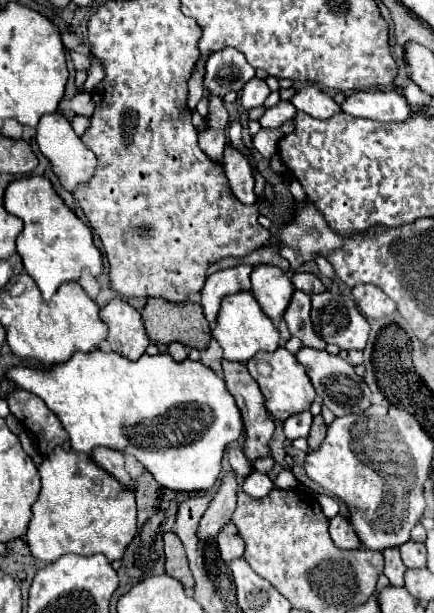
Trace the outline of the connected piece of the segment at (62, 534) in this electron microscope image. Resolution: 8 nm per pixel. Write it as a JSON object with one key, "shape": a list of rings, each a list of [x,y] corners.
{"shape":[[[56,446],[50,454],[46,454],[38,466],[40,472],[40,496],[32,504],[32,518],[26,532],[26,542],[34,558],[42,562],[56,562],[64,554],[104,554],[108,562],[120,560],[128,548],[128,544],[136,536],[136,496],[130,488],[114,480],[106,470],[98,468],[88,454],[64,450]]]}

